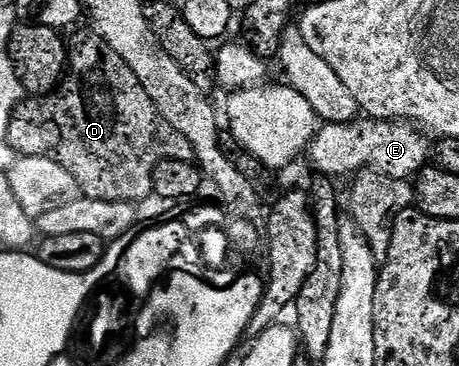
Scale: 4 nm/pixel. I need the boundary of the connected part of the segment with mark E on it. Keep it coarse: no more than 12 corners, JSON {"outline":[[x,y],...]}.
{"outline":[[408,121],[325,123],[307,148],[321,177],[412,180],[430,136]]}

